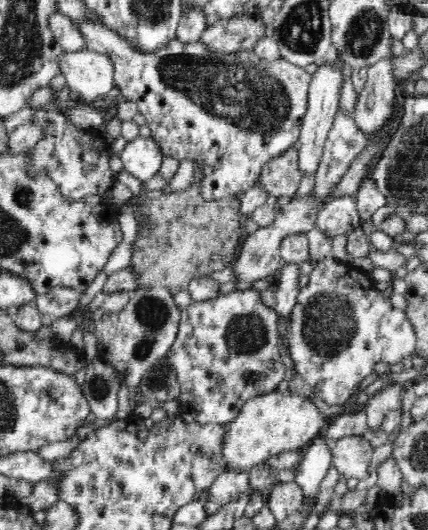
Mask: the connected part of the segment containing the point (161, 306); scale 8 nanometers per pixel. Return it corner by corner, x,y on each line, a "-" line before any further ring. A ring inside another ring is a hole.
155,286
130,291
129,302
121,312
105,313
101,320
94,322
97,356
118,372
121,381
133,388
151,367
166,357
176,339
179,321
180,310
167,288

